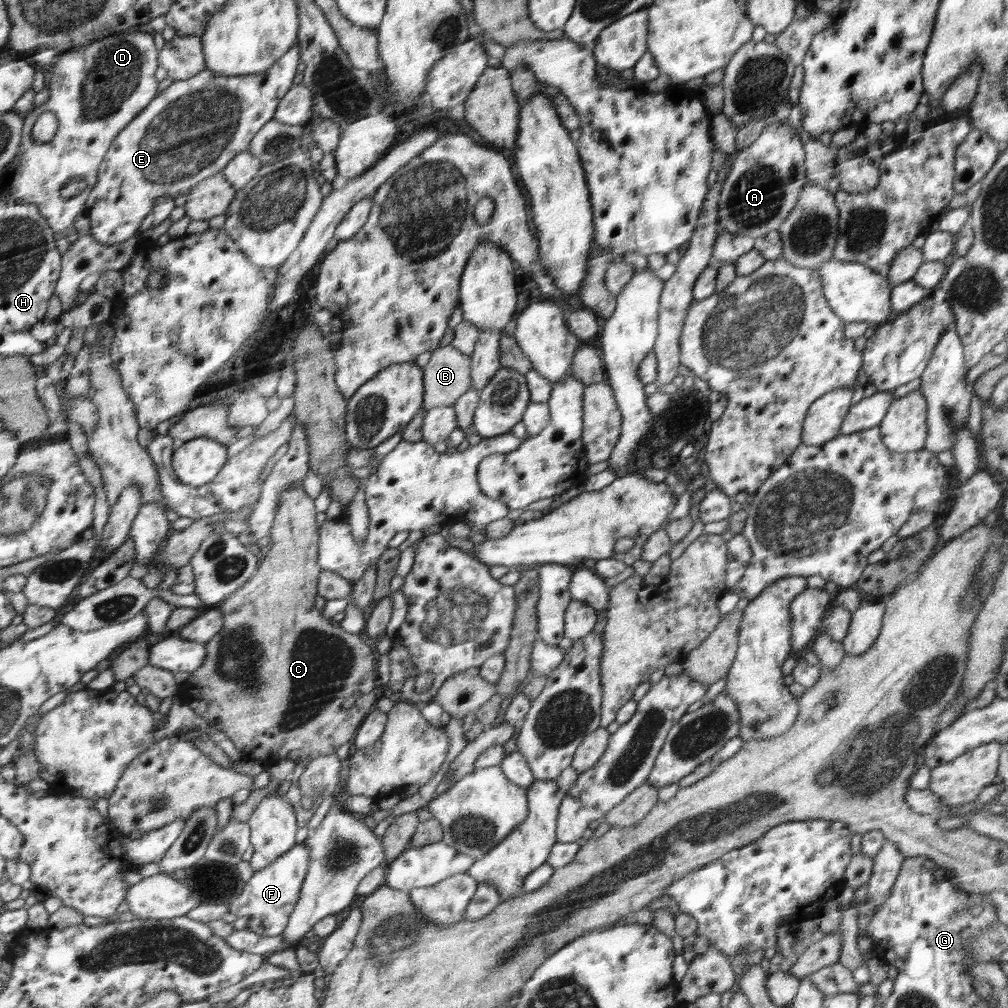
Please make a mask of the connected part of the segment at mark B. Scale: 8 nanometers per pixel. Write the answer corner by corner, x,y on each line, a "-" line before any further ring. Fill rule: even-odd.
451,344
434,350
423,368
426,410
453,405
470,389
470,356

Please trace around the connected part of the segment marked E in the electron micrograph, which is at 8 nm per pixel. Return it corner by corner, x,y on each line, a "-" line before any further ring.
299,44
293,45
269,69
257,75
212,76
206,90
196,90
196,80
176,81
150,103
134,123
118,135
99,172
99,184
89,197
85,214
91,221
91,234
106,246
116,246
140,233
148,215
162,198
176,199
190,195
204,180
223,173
229,164
248,150
250,140
270,120
274,119
286,92
292,89
292,80
300,64

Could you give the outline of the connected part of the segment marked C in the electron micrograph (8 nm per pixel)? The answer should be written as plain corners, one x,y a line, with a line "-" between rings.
294,485
294,487
290,487
290,490
286,490
285,494
282,494
281,498
278,499
278,504
281,506
278,506
276,520
268,535
272,541
270,551
265,558
260,560
257,574
248,583
244,584
238,592
230,596
230,598
219,606
226,614
224,630
221,630
209,642
209,655
206,664
202,666
200,671
192,673
192,678
182,685
179,691
181,700
191,705
194,710
197,710
208,721
206,724
215,726
231,738
232,742
234,740
238,744
238,750
240,750
243,760
257,759
264,769
270,768
276,762
284,759
294,761
296,764
308,764
314,758
335,753
342,744
352,743
359,724
368,716
368,713
374,710
376,702
379,699
378,696
380,696
374,689
367,694
362,694
354,702
352,708
340,710
342,708
342,704
340,704
342,700
340,698
350,698
358,690
358,686
364,682
364,676
370,674
376,668
376,656
372,652
372,646
366,646
366,639
363,634
346,632
338,623
324,618
321,612
315,608
315,598
319,594
320,585
318,574
321,574
320,566
317,564
318,526
316,526
314,502
312,502
312,498
308,498
304,494
302,487
302,485

